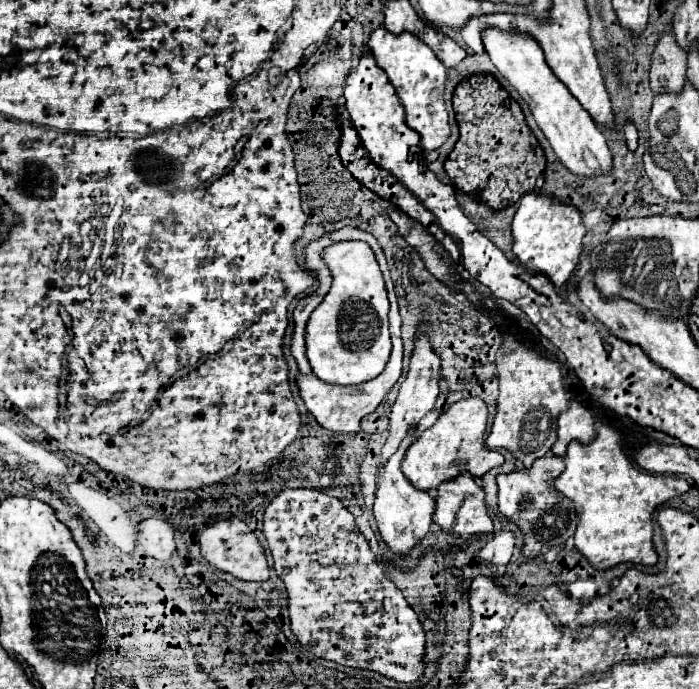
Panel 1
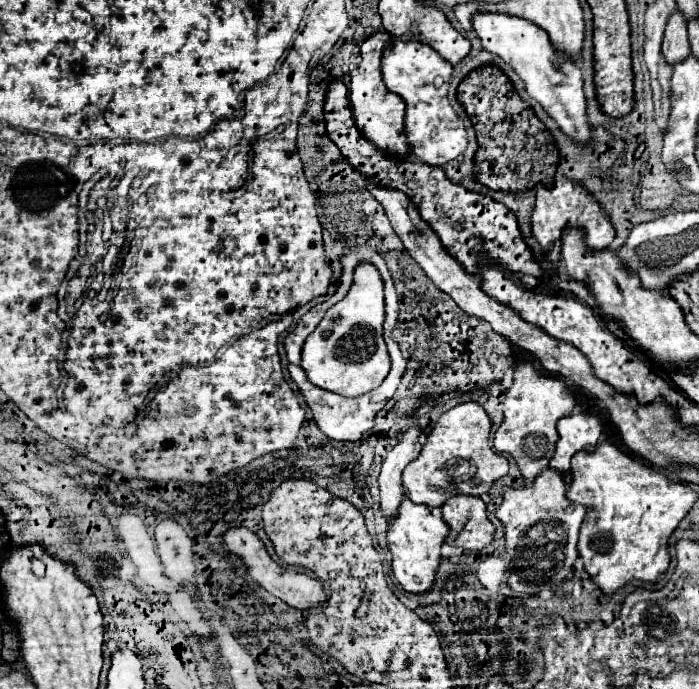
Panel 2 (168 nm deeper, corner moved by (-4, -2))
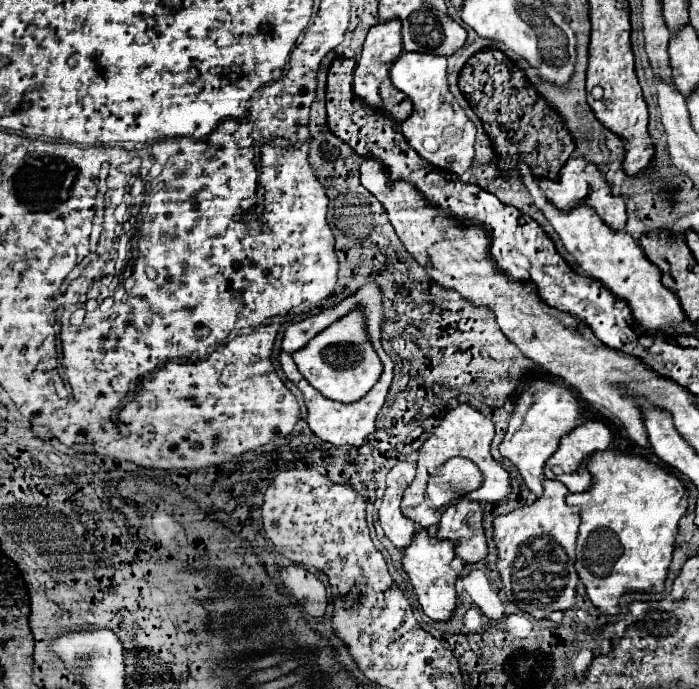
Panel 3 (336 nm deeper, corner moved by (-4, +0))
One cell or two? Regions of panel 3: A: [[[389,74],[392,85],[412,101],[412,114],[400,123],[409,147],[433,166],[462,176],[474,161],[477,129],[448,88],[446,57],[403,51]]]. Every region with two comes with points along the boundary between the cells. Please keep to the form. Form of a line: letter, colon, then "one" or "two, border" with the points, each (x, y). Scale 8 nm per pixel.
A: one

